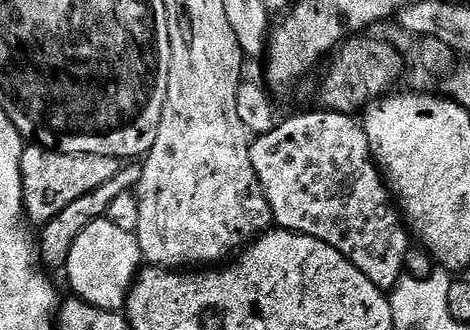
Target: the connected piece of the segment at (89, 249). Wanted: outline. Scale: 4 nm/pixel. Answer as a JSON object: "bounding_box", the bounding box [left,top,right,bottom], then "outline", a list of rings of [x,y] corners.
{"bounding_box":[65,219,142,311],"outline":[[[100,219],[91,221],[89,227],[77,235],[77,243],[73,243],[73,251],[69,251],[65,276],[74,296],[93,307],[119,311],[127,304],[127,295],[140,272],[142,261],[138,236]]]}

